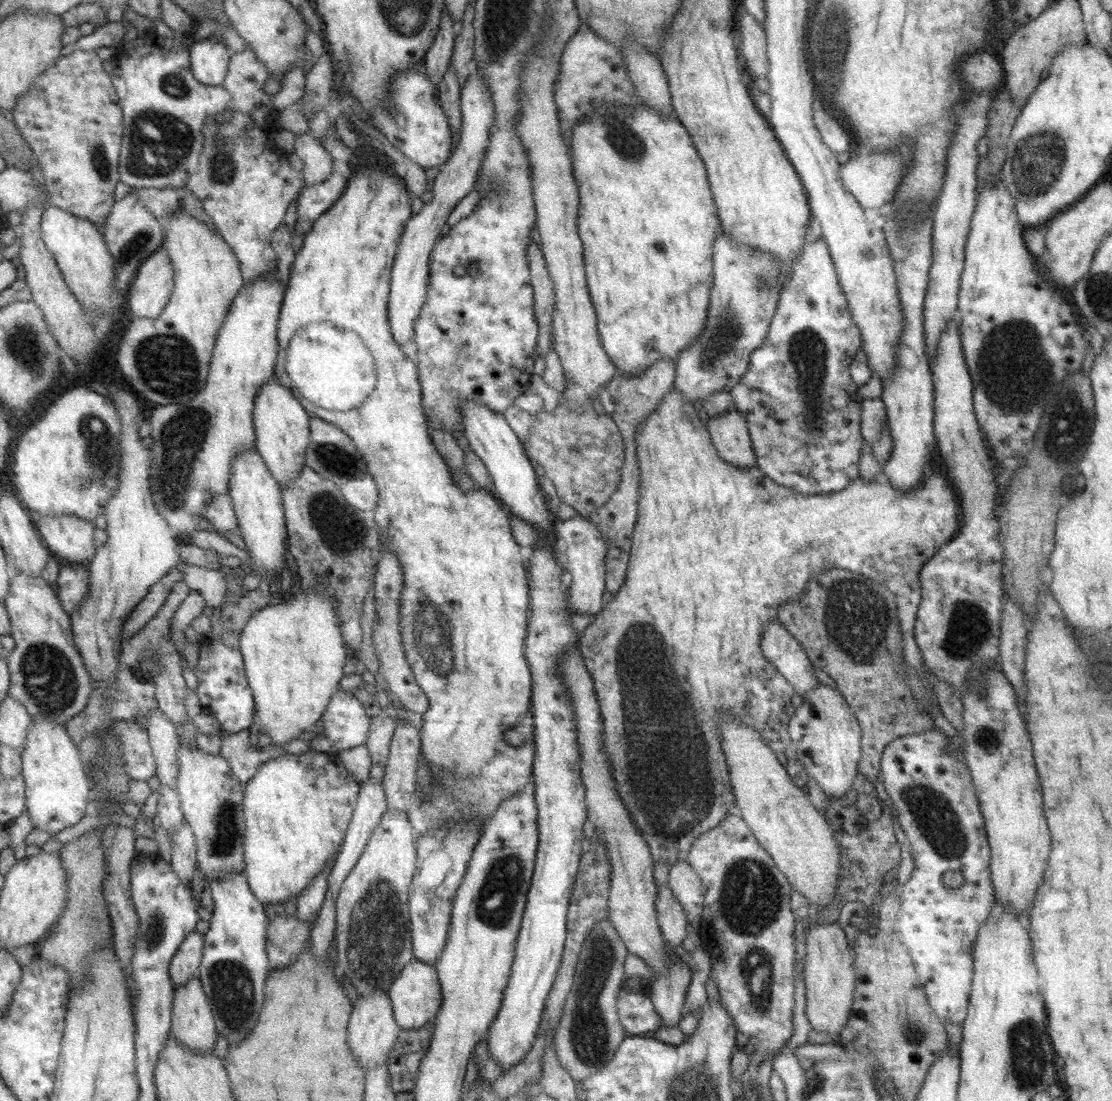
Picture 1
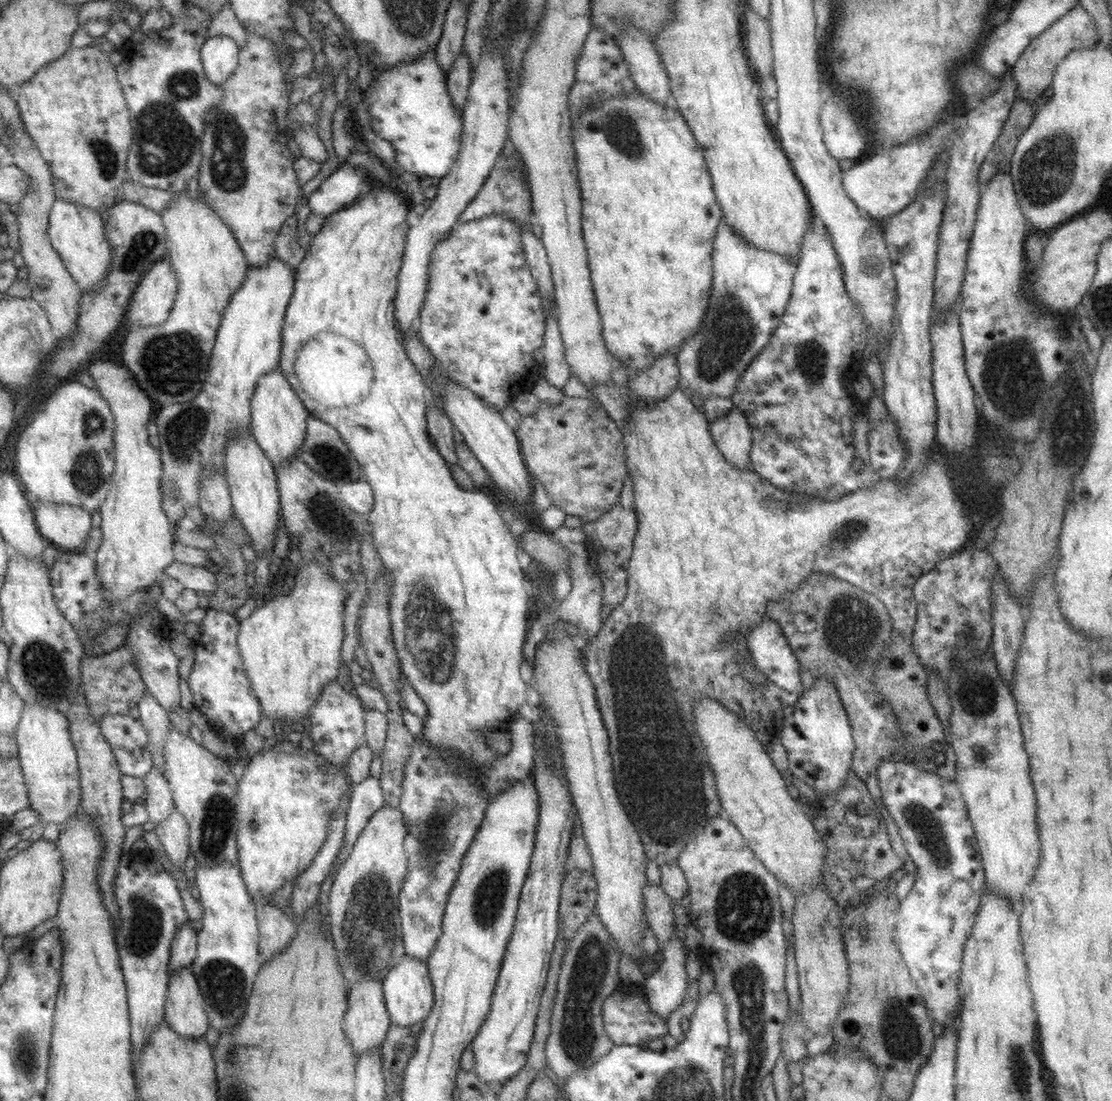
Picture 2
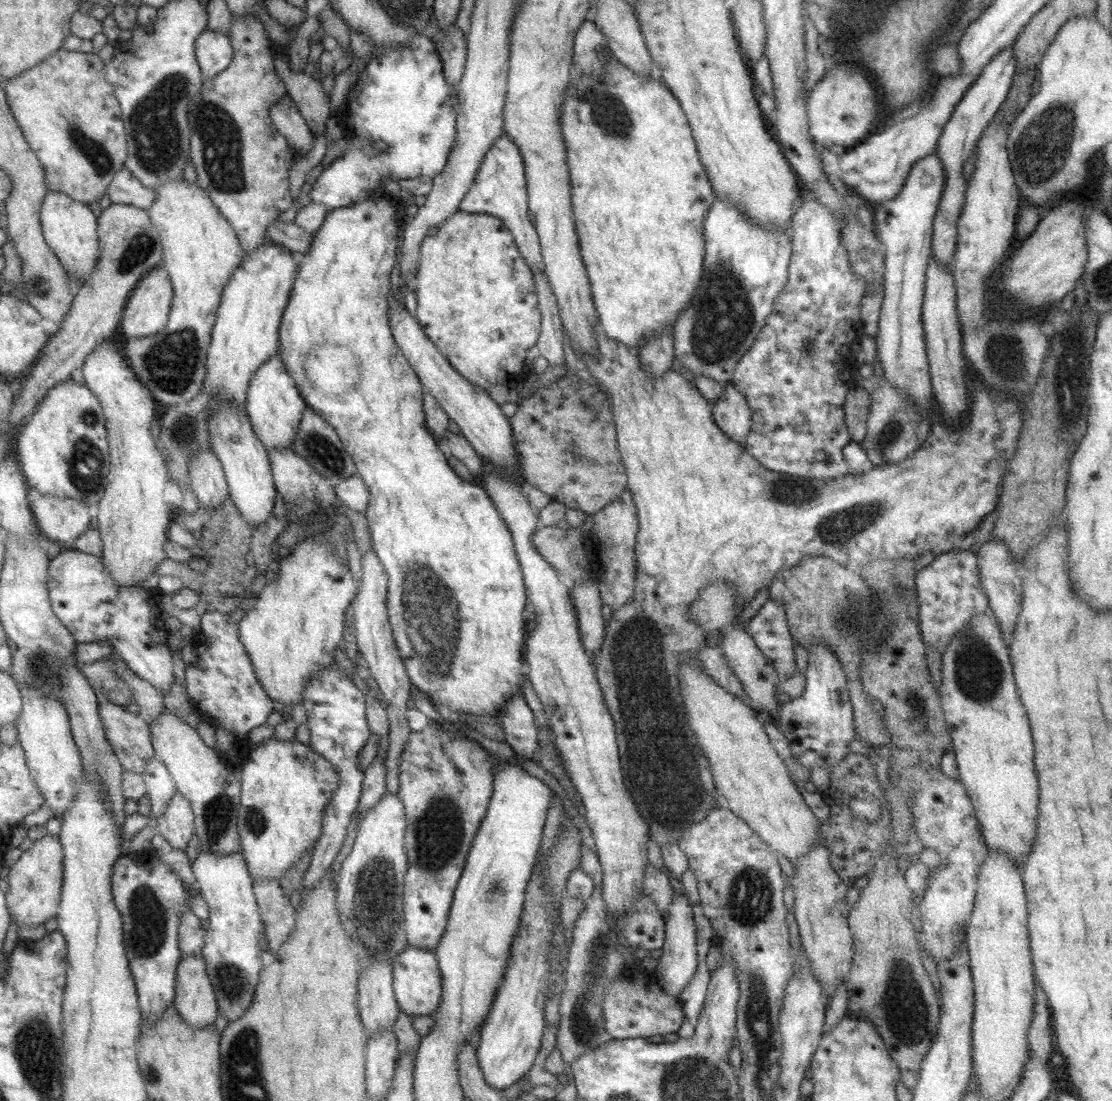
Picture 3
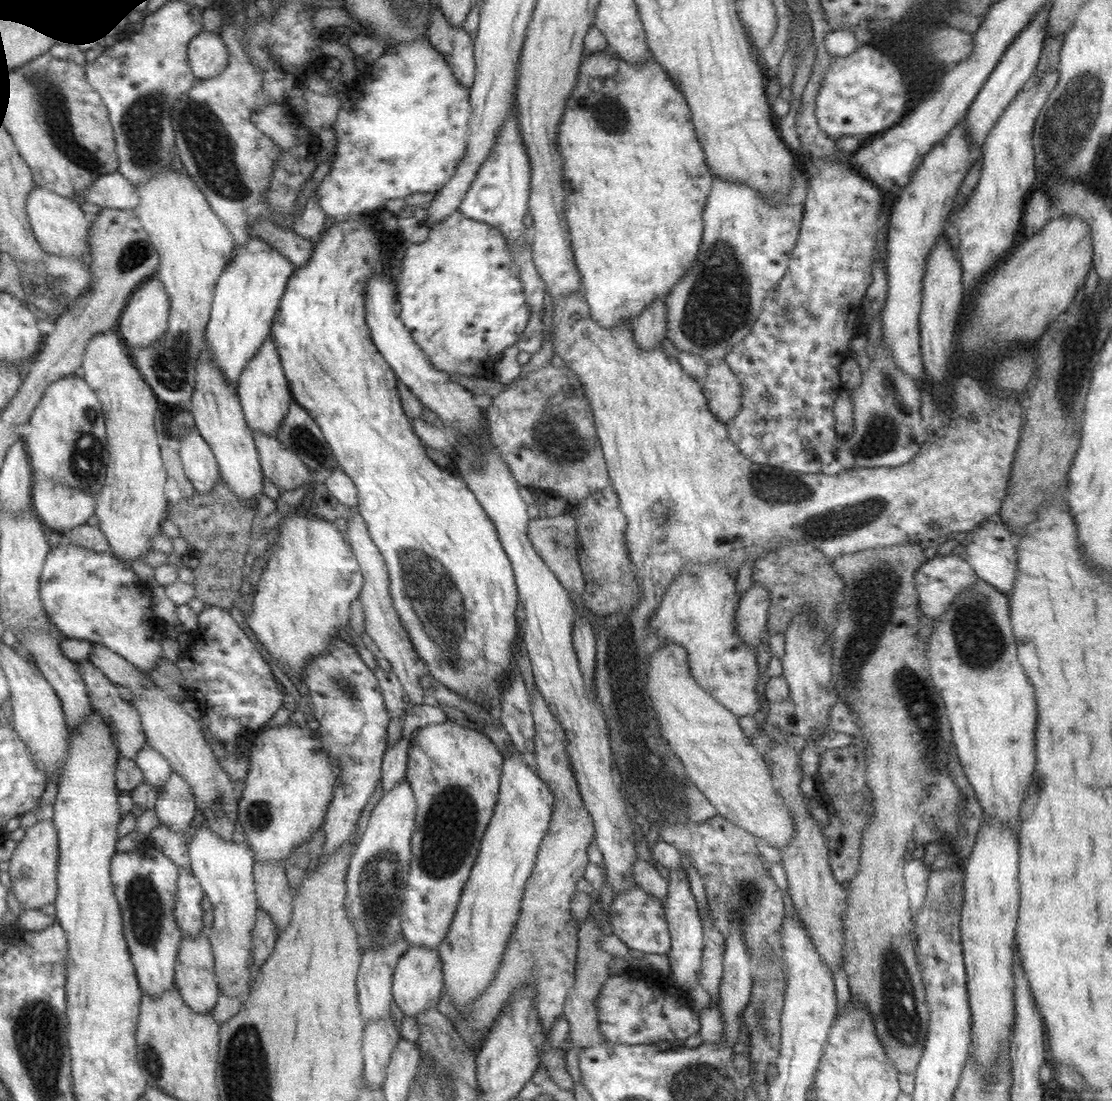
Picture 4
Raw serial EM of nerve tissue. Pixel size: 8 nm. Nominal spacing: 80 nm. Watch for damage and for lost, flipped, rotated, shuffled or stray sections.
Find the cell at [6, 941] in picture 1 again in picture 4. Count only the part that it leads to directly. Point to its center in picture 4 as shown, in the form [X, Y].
[34, 868]

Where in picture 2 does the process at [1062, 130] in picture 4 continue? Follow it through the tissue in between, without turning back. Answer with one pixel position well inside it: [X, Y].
[1060, 164]

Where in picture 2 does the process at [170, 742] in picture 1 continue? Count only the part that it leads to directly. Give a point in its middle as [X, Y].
[153, 719]

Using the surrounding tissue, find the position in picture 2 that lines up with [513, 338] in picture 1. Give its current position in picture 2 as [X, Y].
[516, 344]

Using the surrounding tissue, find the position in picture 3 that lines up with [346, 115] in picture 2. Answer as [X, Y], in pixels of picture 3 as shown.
[339, 112]

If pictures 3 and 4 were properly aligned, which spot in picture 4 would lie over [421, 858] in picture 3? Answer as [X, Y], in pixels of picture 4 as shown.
[429, 860]

